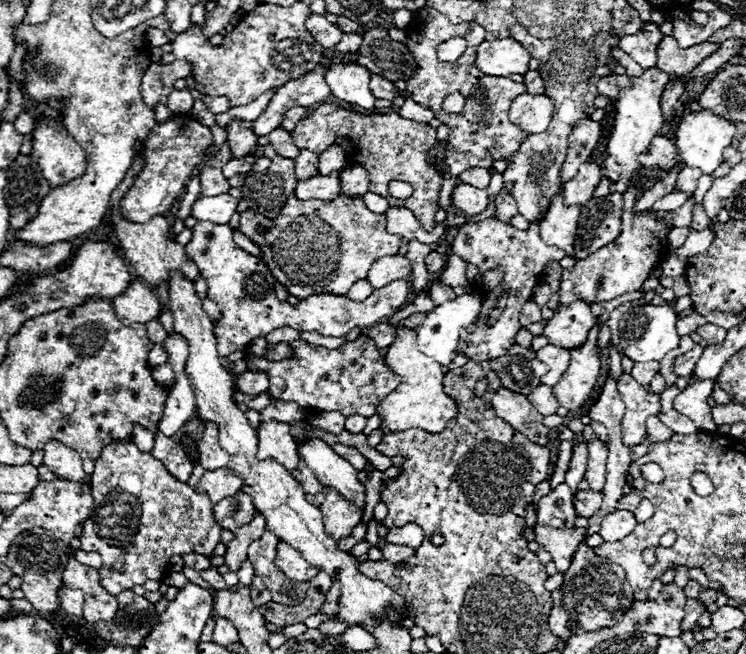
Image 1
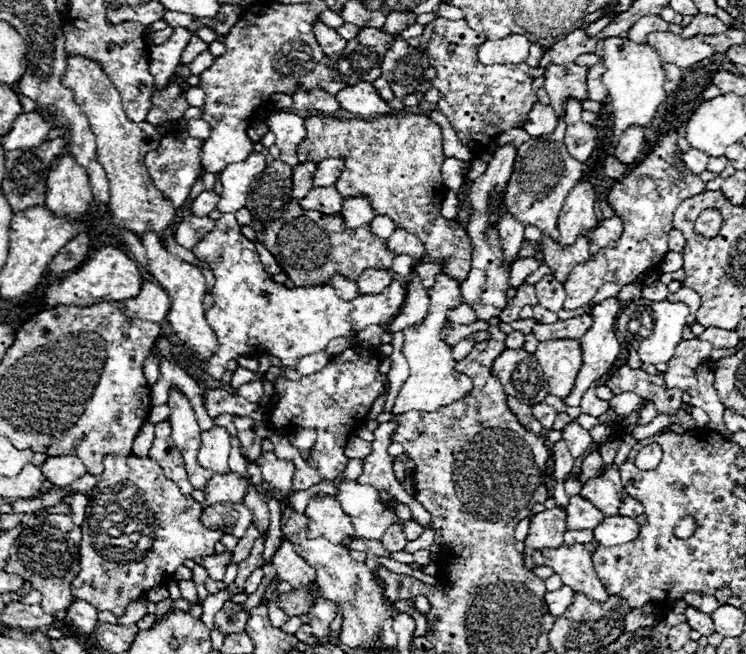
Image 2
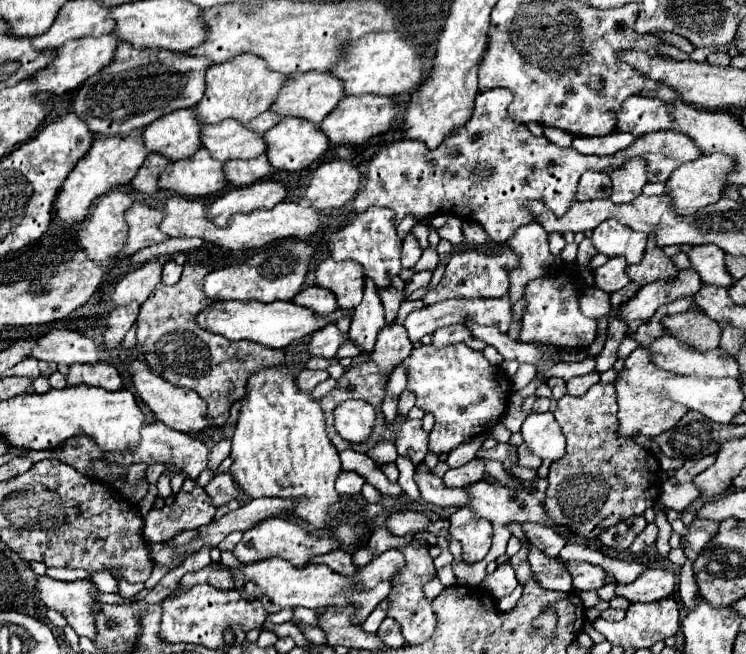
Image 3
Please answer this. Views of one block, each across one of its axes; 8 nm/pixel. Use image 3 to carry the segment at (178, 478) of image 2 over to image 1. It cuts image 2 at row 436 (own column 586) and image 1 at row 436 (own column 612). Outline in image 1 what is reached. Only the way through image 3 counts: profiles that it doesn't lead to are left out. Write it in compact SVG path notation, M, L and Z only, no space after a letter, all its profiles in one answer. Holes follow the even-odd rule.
M158 432L154 436L154 446L150 452L154 454L154 458L158 458L166 466L166 470L170 470L170 474L174 474L174 478L178 478L180 482L190 480L194 464L184 452L184 448L176 444L170 436L164 436Z

